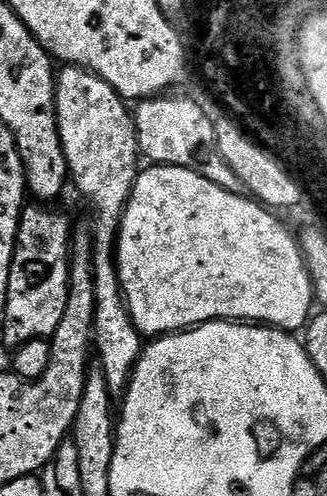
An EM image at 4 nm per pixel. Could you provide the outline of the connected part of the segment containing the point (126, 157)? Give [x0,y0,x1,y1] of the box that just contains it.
[55,66,143,395]

